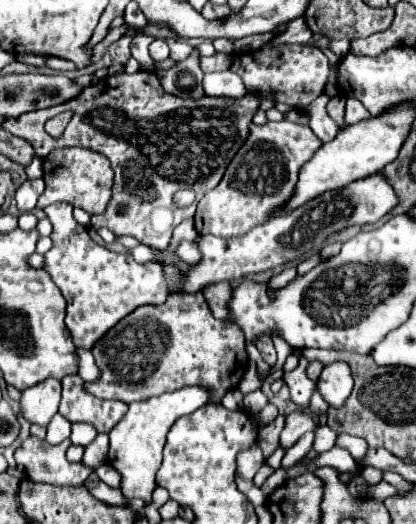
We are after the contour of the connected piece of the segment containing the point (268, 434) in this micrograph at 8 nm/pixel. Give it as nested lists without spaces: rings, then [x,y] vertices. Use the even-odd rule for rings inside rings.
[[[278,416],[272,423],[267,425],[267,431],[259,432],[258,441],[265,459],[279,446],[279,437],[284,426],[285,417]]]

